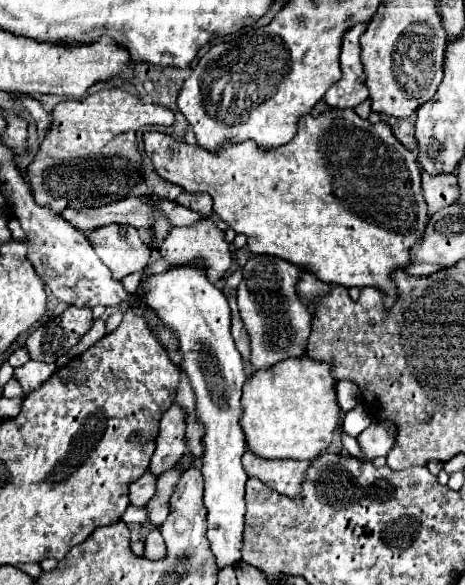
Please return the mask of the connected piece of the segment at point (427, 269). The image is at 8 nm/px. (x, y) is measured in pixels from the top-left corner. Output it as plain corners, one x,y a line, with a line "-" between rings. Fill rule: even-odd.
414,263
414,265
410,265
408,269
404,269
406,273
410,273
410,275
432,275
436,273
436,271
442,271
442,269
446,269
446,267
434,267
432,263

